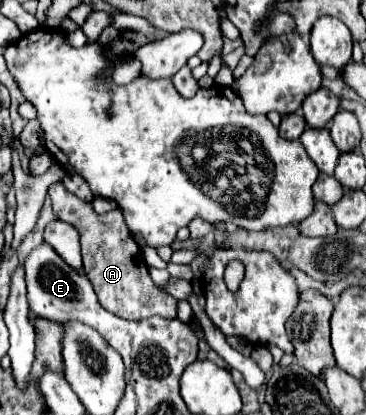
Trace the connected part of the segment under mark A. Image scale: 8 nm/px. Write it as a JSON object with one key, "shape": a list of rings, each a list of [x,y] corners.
{"shape":[[[53,183],[49,187],[49,197],[53,201],[53,211],[57,219],[71,223],[79,231],[85,275],[107,311],[123,319],[145,319],[153,315],[161,315],[165,319],[177,317],[178,300],[161,291],[151,281],[147,263],[141,255],[141,247],[131,237],[131,231],[127,229],[123,213],[119,209],[109,211],[105,215],[97,215],[91,203],[85,203],[77,195],[69,193],[63,183]]]}

